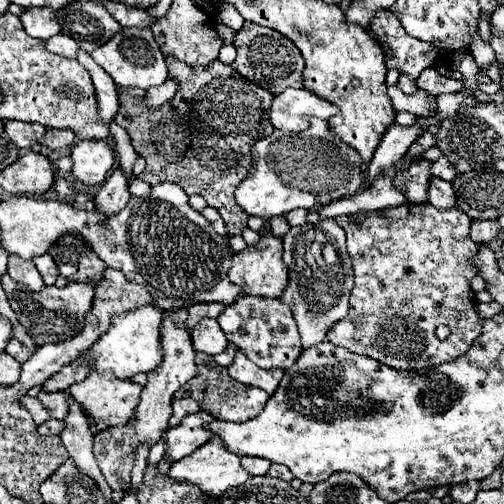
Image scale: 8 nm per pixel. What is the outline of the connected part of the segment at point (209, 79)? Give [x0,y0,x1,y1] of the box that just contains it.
[115,60,273,236]

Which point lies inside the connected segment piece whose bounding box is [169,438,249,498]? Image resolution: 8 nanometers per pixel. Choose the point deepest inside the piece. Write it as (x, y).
(212, 468)

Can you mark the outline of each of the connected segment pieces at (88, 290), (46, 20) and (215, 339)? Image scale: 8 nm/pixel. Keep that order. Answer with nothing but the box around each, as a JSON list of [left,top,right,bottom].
[[1,274,93,346],[21,8,61,40],[191,318,227,354]]

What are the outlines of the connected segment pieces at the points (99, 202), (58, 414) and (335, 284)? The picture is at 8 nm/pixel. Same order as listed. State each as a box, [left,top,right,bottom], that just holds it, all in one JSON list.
[[95,166,131,214],[37,390,71,420],[279,218,353,348]]

